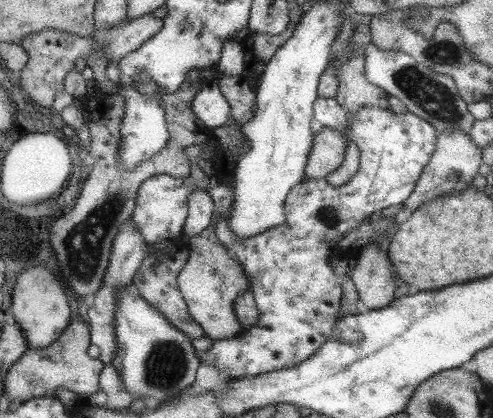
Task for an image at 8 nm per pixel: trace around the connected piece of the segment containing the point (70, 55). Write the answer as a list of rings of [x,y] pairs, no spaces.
[[[54,29],[27,35],[18,44],[28,54],[26,63],[19,71],[19,86],[34,104],[46,108],[51,107],[54,96],[62,91],[63,80],[74,70],[74,63],[91,55],[88,38]]]

